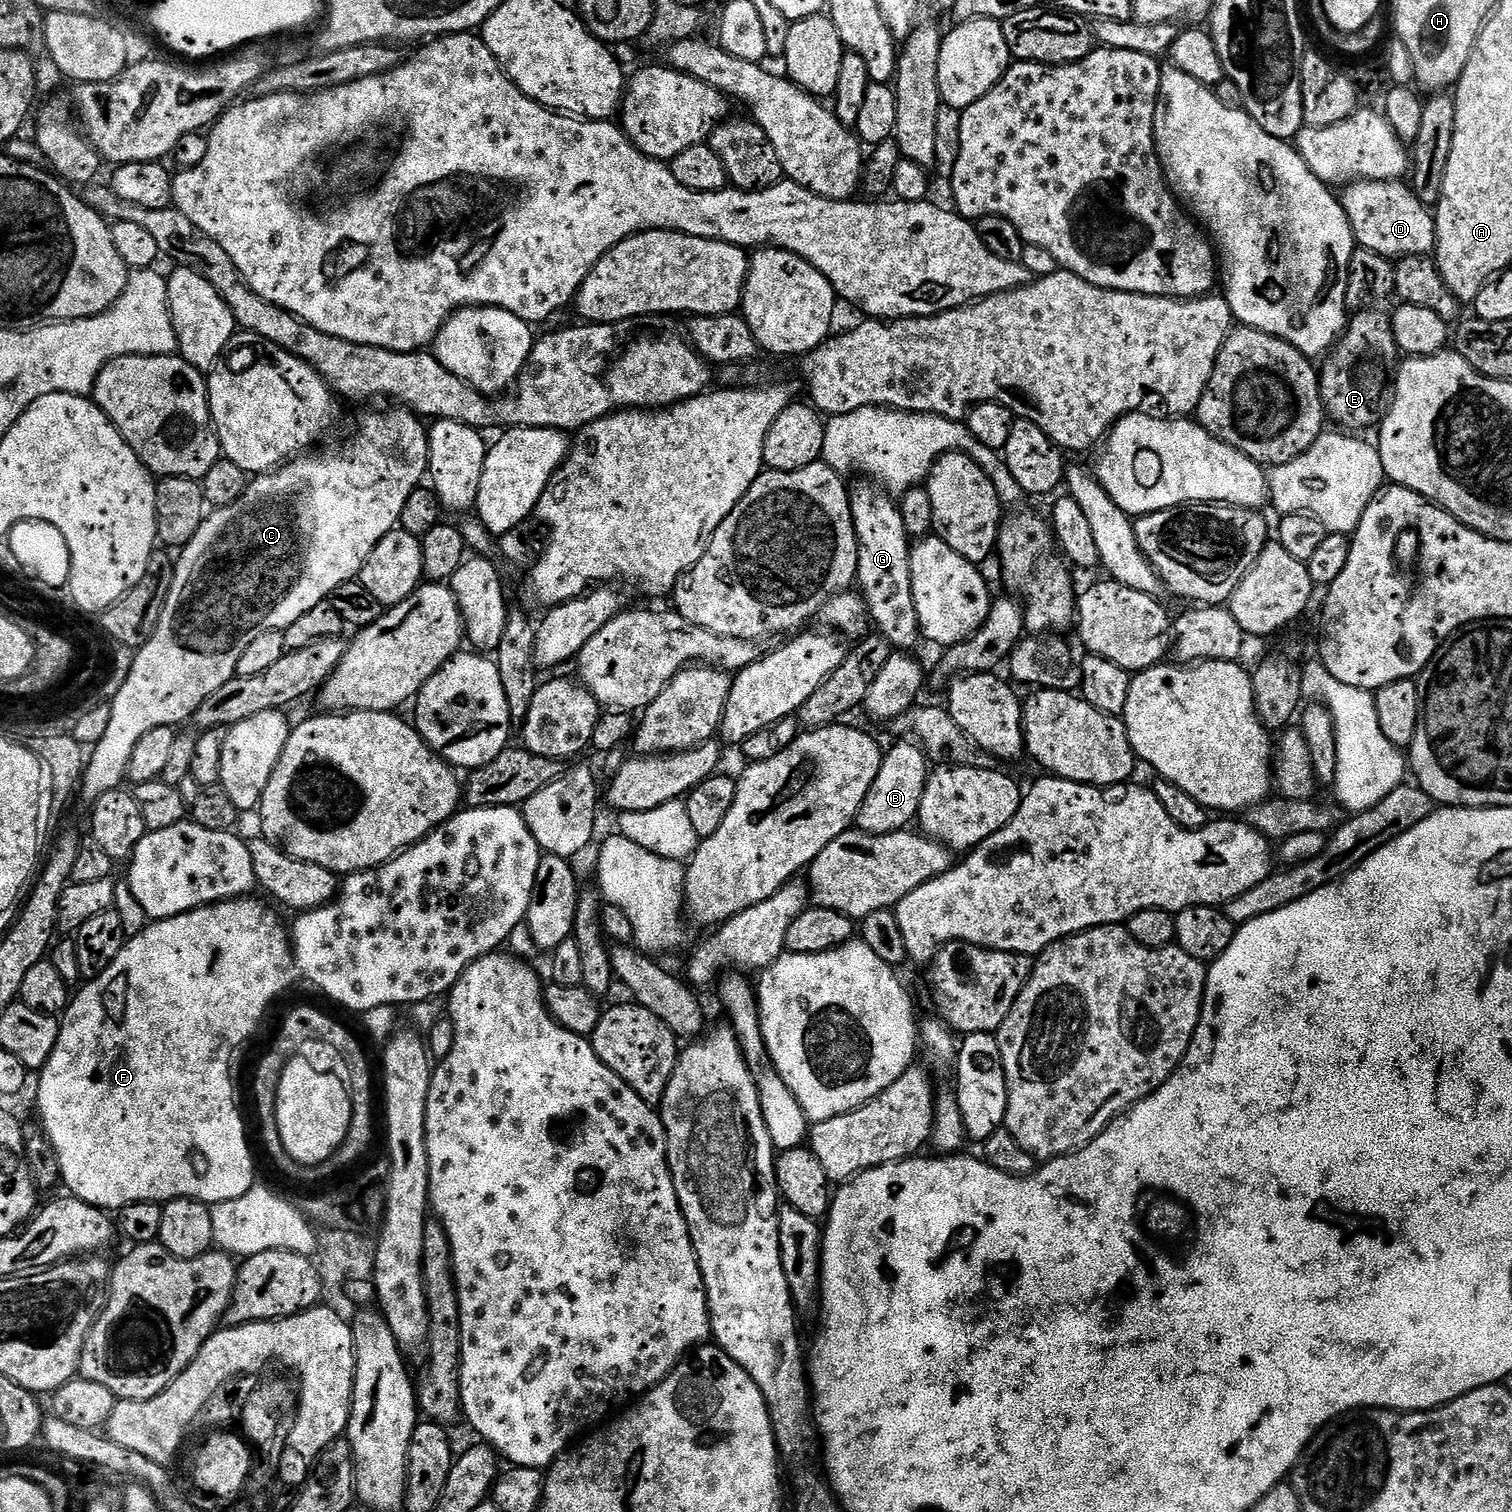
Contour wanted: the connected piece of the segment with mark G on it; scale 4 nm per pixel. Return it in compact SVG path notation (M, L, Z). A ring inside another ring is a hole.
M864 488L861 492L853 491L851 493L850 499L852 502L852 521L854 522L854 530L856 531L856 541L858 542L858 570L856 571L857 581L862 585L864 583L864 588L868 591L868 596L866 595L867 603L870 605L870 616L876 619L876 624L878 627L879 635L887 637L892 643L893 649L896 650L912 650L912 647L916 644L916 636L921 635L921 630L919 623L916 619L916 603L914 602L914 594L911 590L911 551L910 551L910 539L906 532L905 526L903 526L902 514L898 507L897 501L893 499L891 495L885 494L883 491L875 490L876 492L871 492L870 489Z

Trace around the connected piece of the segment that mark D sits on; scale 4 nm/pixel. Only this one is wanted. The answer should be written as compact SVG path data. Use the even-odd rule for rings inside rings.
M1357 179L1342 192L1344 213L1359 247L1374 250L1379 256L1426 256L1436 247L1436 222L1433 213L1416 197L1407 183L1394 180Z

